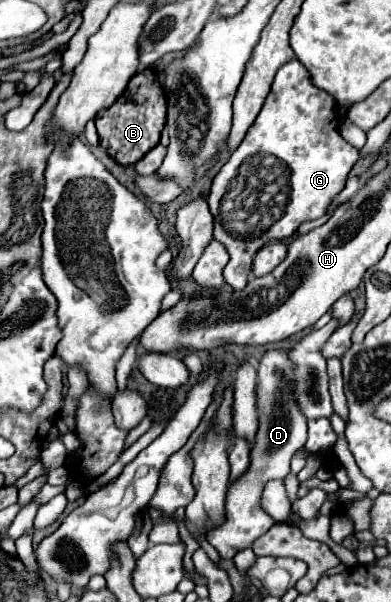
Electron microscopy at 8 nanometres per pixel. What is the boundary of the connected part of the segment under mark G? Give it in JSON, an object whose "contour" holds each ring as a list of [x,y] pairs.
{"contour":[[[292,59],[282,65],[276,73],[272,91],[260,115],[256,117],[238,151],[234,151],[230,161],[214,177],[208,197],[210,213],[214,215],[214,237],[224,243],[230,253],[230,261],[224,269],[224,279],[234,291],[242,289],[248,283],[252,259],[260,247],[264,247],[268,241],[290,237],[290,231],[294,235],[298,225],[304,221],[322,217],[332,199],[344,189],[348,173],[360,155],[358,149],[342,139],[338,125],[340,119],[334,99],[310,83],[310,75],[306,75],[302,63],[298,59]]]}

